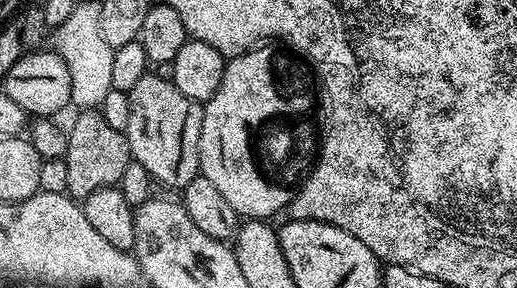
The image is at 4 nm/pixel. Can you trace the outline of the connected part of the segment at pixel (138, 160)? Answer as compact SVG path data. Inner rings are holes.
M153 70L147 71L146 75L132 86L129 92L132 114L128 118L128 126L125 130L128 146L133 163L144 166L148 170L151 181L163 184L166 188L181 190L192 182L200 174L198 163L200 162L200 130L202 129L202 110L203 105L196 100L184 98L180 90L172 81L165 81L158 78Z

